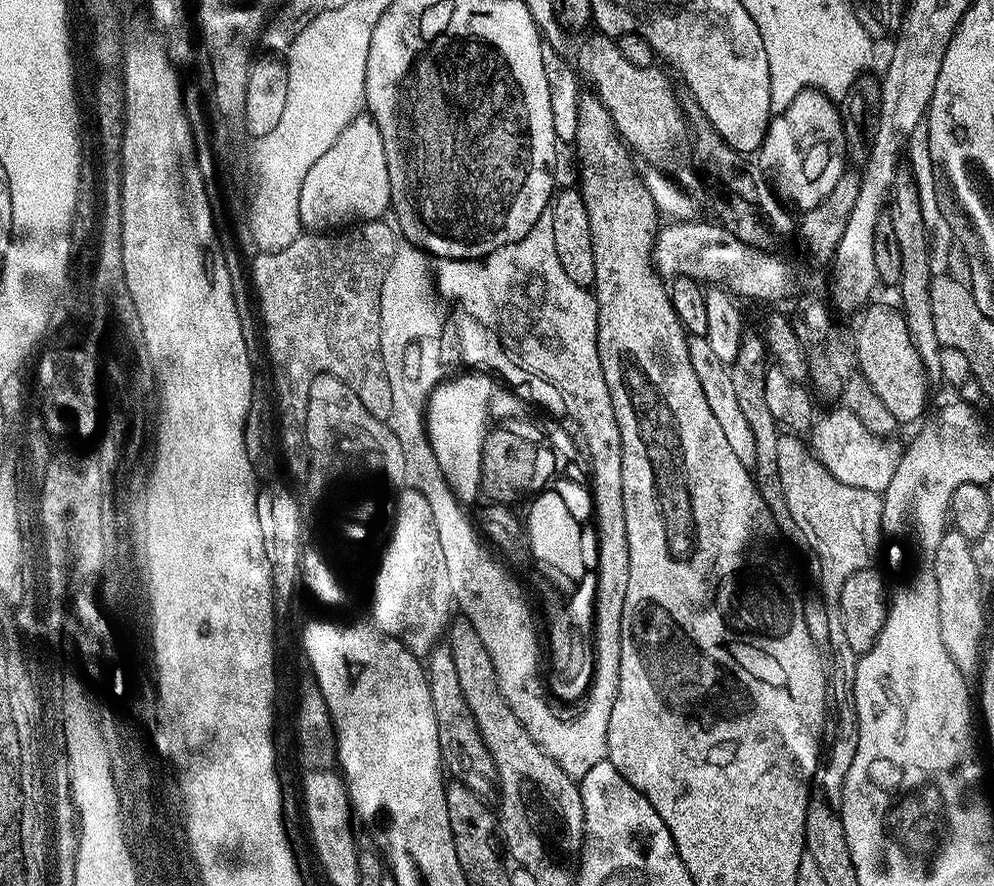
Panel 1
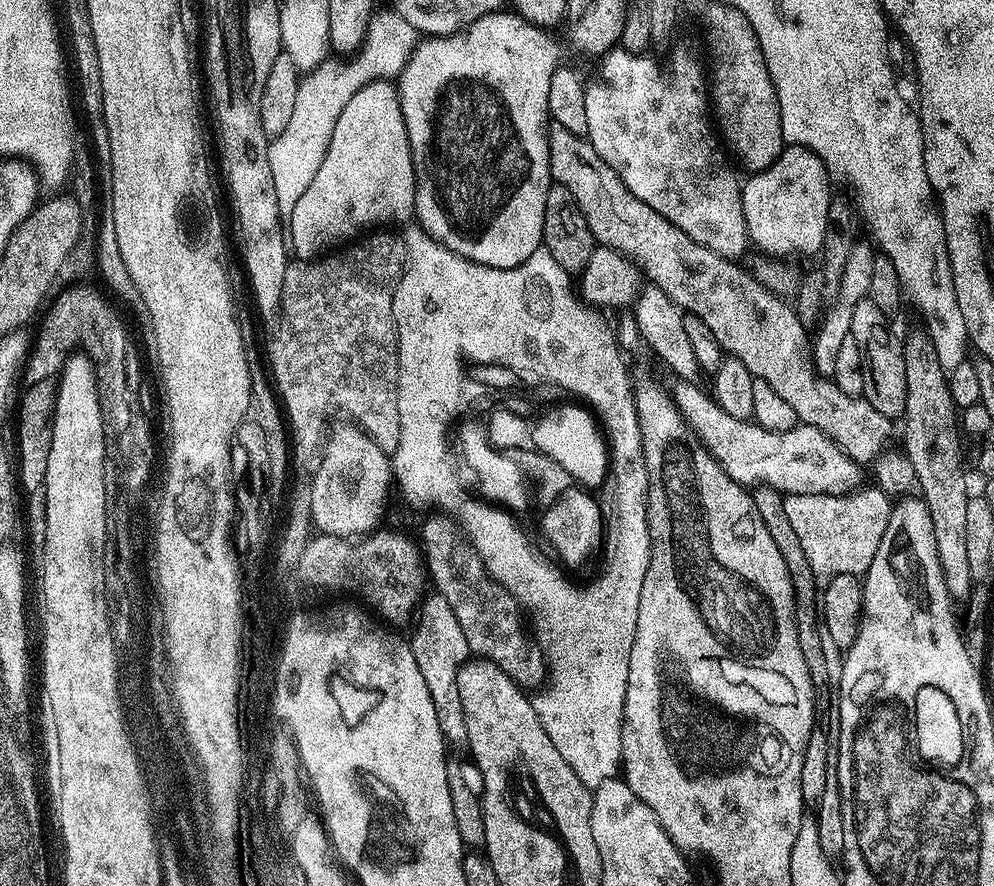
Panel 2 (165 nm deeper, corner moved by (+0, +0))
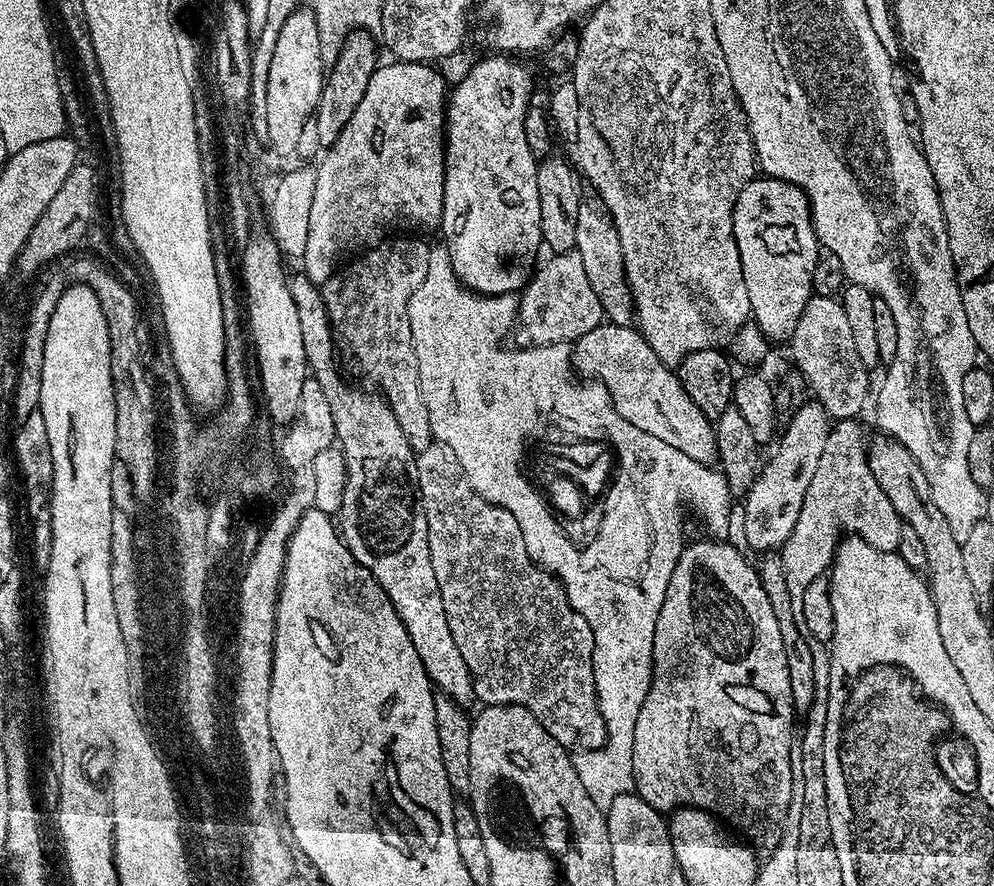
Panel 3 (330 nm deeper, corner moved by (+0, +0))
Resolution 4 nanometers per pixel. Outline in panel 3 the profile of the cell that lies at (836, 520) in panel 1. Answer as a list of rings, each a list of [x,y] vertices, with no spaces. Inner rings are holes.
[[[859,419],[837,420],[833,423],[832,433],[826,438],[826,450],[822,450],[822,462],[818,462],[818,471],[810,481],[810,490],[806,490],[802,514],[798,514],[798,522],[794,522],[794,530],[780,555],[786,570],[786,586],[790,589],[790,598],[797,614],[802,613],[802,598],[806,598],[810,582],[831,569],[836,558],[836,549],[840,547],[845,534],[865,540],[870,546],[883,552],[895,552],[900,547],[904,521],[894,510],[890,498],[886,498],[886,490],[878,486],[878,478],[874,478],[868,465],[868,450],[866,440],[863,440],[864,428],[860,423]]]

